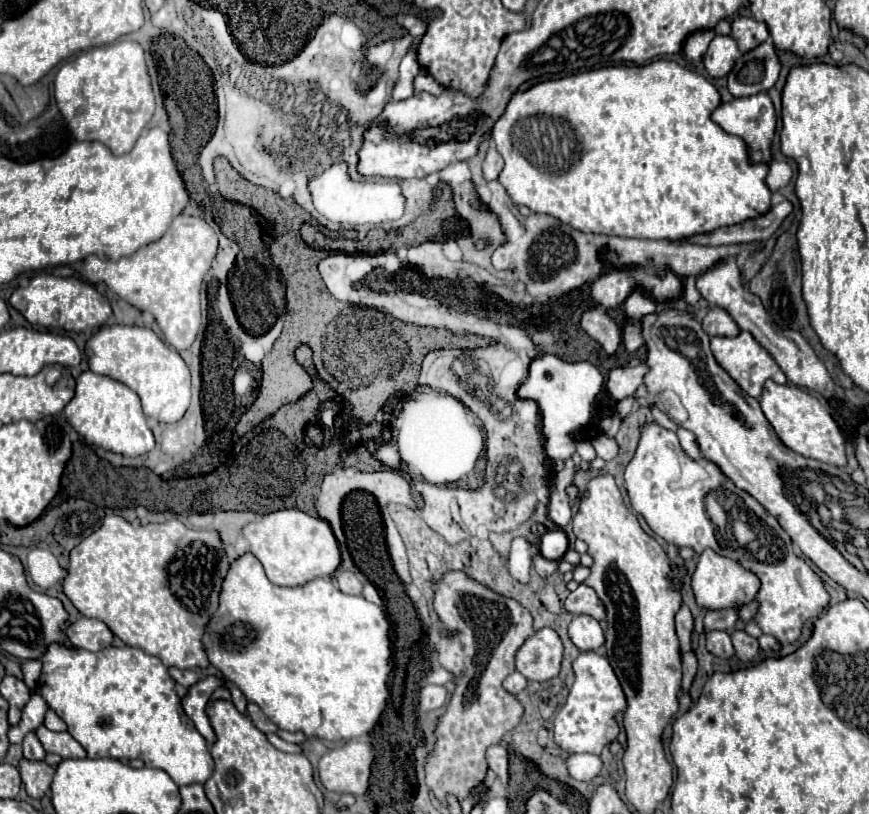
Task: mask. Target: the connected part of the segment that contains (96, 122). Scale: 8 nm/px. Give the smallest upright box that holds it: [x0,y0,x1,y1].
[55,40,155,154]

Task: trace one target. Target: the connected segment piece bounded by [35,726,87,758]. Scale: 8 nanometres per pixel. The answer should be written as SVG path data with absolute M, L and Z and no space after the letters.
M39 726L35 730L39 742L43 744L43 748L47 752L53 752L53 754L59 754L61 758L85 758L87 752L83 750L83 746L69 734L69 732L51 732L47 730L45 726Z

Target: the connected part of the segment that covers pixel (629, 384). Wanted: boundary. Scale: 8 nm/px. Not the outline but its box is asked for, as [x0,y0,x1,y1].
[607,362,649,400]

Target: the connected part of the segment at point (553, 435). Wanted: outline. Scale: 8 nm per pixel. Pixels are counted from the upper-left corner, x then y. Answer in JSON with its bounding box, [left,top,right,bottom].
[517,354,605,460]

